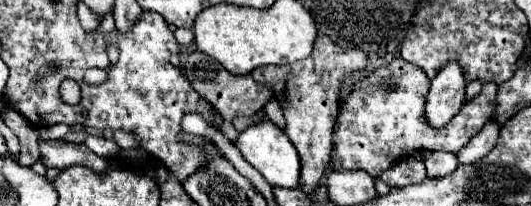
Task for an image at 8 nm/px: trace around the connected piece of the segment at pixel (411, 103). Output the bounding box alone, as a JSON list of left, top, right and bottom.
[333,57,497,177]

